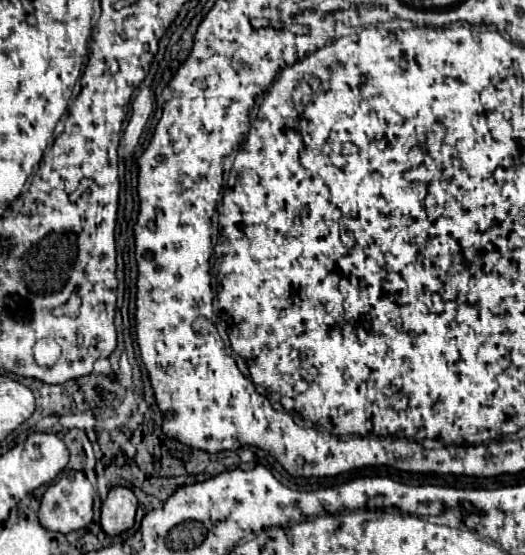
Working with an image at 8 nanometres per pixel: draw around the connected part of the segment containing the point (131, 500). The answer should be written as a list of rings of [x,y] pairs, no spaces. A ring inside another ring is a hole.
[[[115,487],[109,491],[101,509],[101,527],[107,535],[115,537],[133,527],[137,511],[137,497],[131,489]]]

